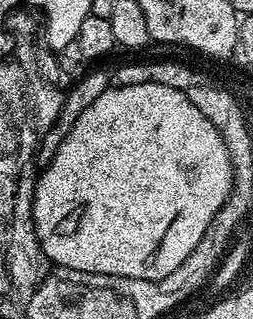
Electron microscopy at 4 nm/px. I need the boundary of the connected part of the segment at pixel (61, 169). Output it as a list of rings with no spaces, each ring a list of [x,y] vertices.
[[[133,84],[130,87],[114,87],[109,85],[108,90],[102,92],[102,96],[98,96],[98,100],[94,100],[94,104],[90,104],[90,108],[86,108],[86,112],[82,112],[82,116],[78,116],[78,120],[71,122],[67,128],[69,129],[68,135],[64,139],[62,137],[59,139],[56,155],[43,167],[44,171],[41,172],[40,179],[39,176],[35,179],[34,189],[32,191],[32,219],[34,220],[34,228],[36,229],[40,246],[44,249],[44,255],[48,257],[49,263],[56,268],[90,272],[91,274],[109,274],[110,276],[133,278],[134,280],[158,281],[162,280],[163,277],[170,276],[170,272],[174,272],[186,260],[186,256],[190,256],[190,252],[194,252],[194,248],[198,248],[198,240],[202,240],[202,236],[206,236],[206,232],[210,228],[214,216],[224,207],[226,200],[232,194],[234,185],[232,156],[224,143],[224,135],[195,107],[193,99],[185,91],[179,90],[178,88],[166,88],[166,84]]]

